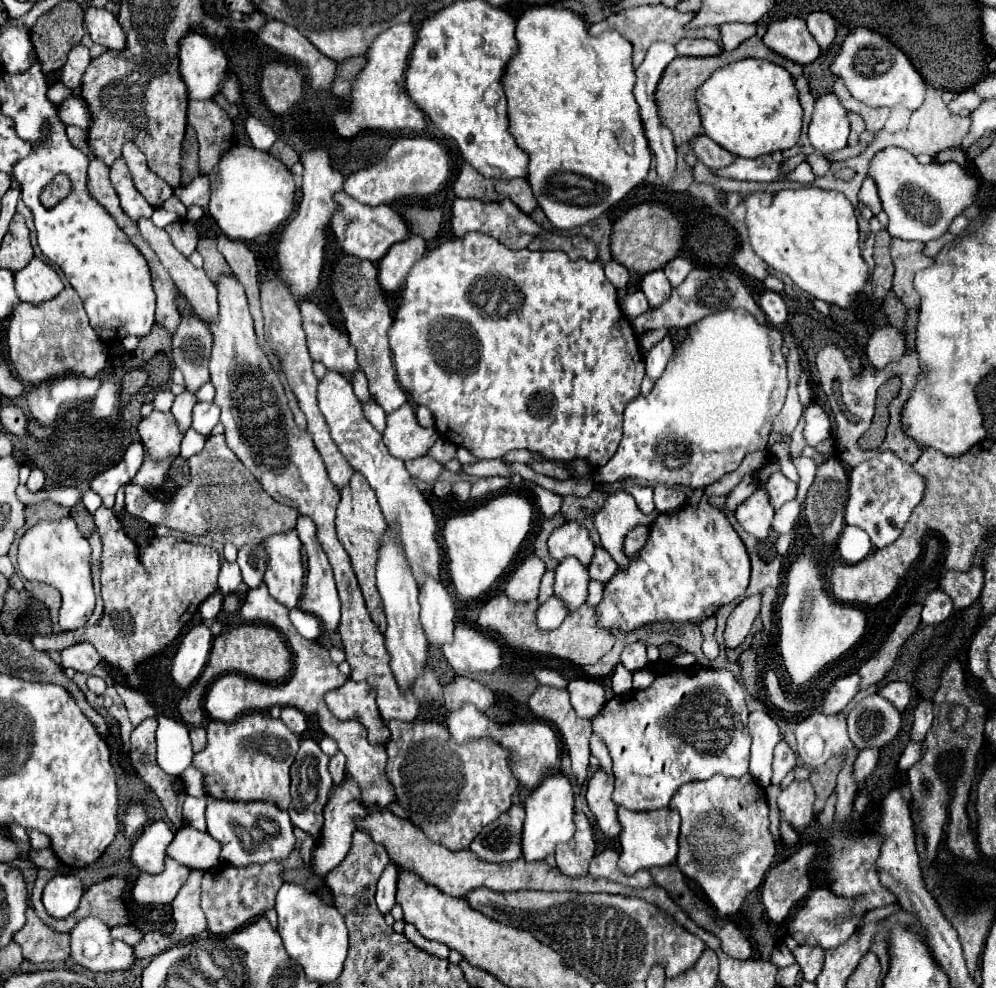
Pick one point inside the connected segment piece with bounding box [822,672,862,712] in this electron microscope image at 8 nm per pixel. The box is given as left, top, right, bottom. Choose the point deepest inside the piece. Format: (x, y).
(840, 694)

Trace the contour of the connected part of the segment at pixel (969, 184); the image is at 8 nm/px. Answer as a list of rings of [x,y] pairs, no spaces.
[[[902,148],[878,152],[870,164],[870,176],[878,186],[884,212],[888,214],[888,234],[902,240],[930,242],[948,232],[952,220],[976,204],[980,184],[956,162],[920,164]]]

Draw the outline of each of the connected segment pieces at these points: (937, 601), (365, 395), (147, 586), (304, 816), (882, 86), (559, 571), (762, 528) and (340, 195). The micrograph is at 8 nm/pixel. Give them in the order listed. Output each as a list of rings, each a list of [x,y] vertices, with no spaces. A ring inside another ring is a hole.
[[[934,590],[928,594],[922,610],[922,622],[924,624],[940,624],[948,620],[952,614],[952,600],[942,592]]]
[[[360,370],[352,372],[352,376],[350,376],[350,382],[352,382],[354,394],[358,396],[358,400],[368,400],[368,402],[372,402],[372,398],[370,398],[370,392],[368,392],[368,382],[366,382],[366,376],[364,376]]]
[[[100,506],[100,508],[94,512],[94,524],[96,524],[96,530],[98,530],[100,540],[102,540],[102,546],[104,546],[104,550],[102,550],[102,558],[100,558],[100,562],[102,562],[100,584],[102,584],[102,599],[104,602],[104,616],[102,616],[102,620],[100,620],[98,624],[94,624],[94,626],[84,626],[84,628],[72,630],[72,632],[62,632],[62,634],[52,634],[52,636],[36,636],[36,638],[32,638],[32,644],[34,644],[34,648],[38,648],[40,652],[62,652],[62,650],[66,650],[66,648],[72,646],[72,644],[78,644],[78,642],[90,642],[90,644],[100,652],[100,656],[104,658],[104,662],[108,662],[110,666],[114,666],[114,668],[118,668],[122,674],[126,674],[128,682],[130,682],[134,688],[138,688],[138,686],[142,684],[142,676],[136,672],[138,664],[140,664],[142,660],[150,658],[150,656],[158,656],[158,654],[162,654],[162,652],[170,646],[170,642],[174,642],[174,638],[176,638],[176,636],[180,634],[180,630],[182,630],[182,626],[184,626],[184,622],[182,622],[182,614],[188,610],[188,618],[186,618],[186,622],[188,622],[190,616],[192,616],[192,614],[196,612],[196,608],[200,606],[200,602],[202,602],[212,590],[218,588],[218,584],[216,584],[216,580],[218,580],[218,570],[220,570],[220,568],[218,568],[218,552],[216,552],[212,546],[190,544],[190,542],[184,542],[184,540],[176,540],[176,538],[172,538],[172,536],[154,538],[148,546],[140,548],[140,546],[136,546],[136,544],[124,534],[122,524],[120,524],[118,518],[114,516],[114,512],[112,512],[110,508],[104,508],[104,506]]]
[[[310,738],[300,740],[300,750],[292,764],[290,776],[292,776],[292,804],[288,808],[288,814],[292,818],[292,824],[296,828],[308,832],[314,838],[314,842],[318,842],[322,836],[322,826],[324,826],[322,810],[328,800],[332,780],[330,780],[330,772],[328,772],[328,756],[320,750],[316,740],[310,740]]]
[[[858,28],[856,32],[846,36],[830,70],[846,82],[848,92],[856,100],[872,108],[878,108],[878,106],[892,108],[900,104],[910,110],[918,110],[924,102],[924,94],[928,88],[922,76],[916,72],[916,68],[908,60],[908,56],[896,44],[892,44],[886,36],[868,28]]]
[[[568,556],[556,568],[554,594],[560,596],[570,610],[580,608],[580,604],[584,604],[588,598],[588,582],[588,566],[584,566],[574,556]]]
[[[758,486],[750,498],[738,504],[734,514],[742,528],[758,540],[764,540],[768,536],[774,518],[774,508],[770,506],[770,496],[762,486]]]
[[[344,190],[334,194],[334,202],[338,204],[330,226],[336,234],[338,246],[358,258],[368,258],[374,264],[382,260],[382,256],[388,252],[388,248],[400,240],[408,238],[408,226],[404,224],[404,220],[388,206],[388,204],[380,204],[380,206],[368,206],[362,204],[358,200],[354,200],[352,196],[348,196]]]

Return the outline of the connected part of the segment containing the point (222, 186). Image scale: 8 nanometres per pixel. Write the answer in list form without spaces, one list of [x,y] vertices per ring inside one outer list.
[[[238,142],[236,148],[216,164],[208,180],[212,190],[208,212],[232,240],[254,240],[256,236],[272,234],[294,210],[294,178],[280,160],[264,150]]]

